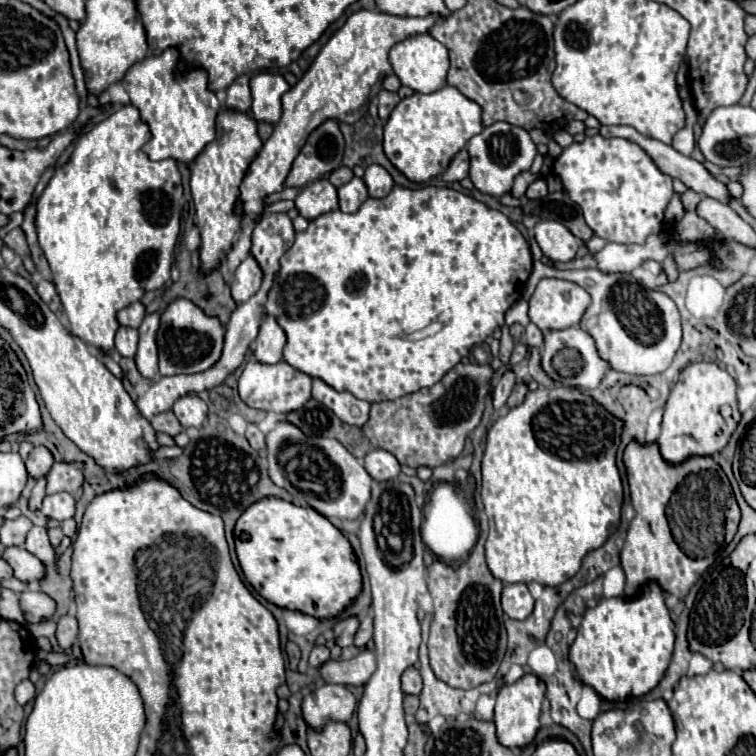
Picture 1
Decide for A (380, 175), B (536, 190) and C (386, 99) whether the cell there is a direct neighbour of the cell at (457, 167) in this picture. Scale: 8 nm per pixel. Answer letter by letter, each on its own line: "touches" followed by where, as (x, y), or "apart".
A: apart
B: apart
C: apart

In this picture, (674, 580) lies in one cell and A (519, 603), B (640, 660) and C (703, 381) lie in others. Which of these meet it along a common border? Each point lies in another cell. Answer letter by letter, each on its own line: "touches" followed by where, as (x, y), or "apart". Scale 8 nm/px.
A: apart
B: touches (644, 585)
C: touches (681, 462)

